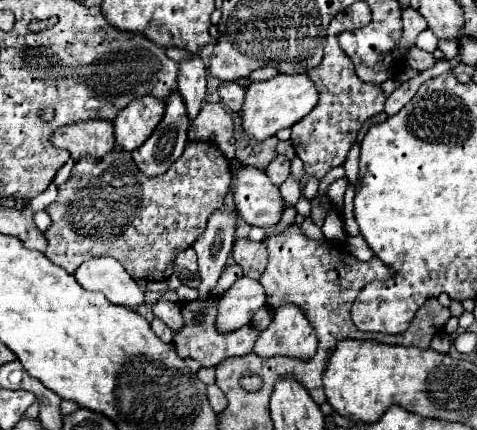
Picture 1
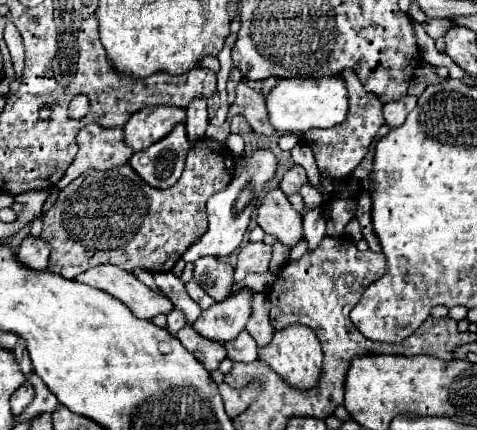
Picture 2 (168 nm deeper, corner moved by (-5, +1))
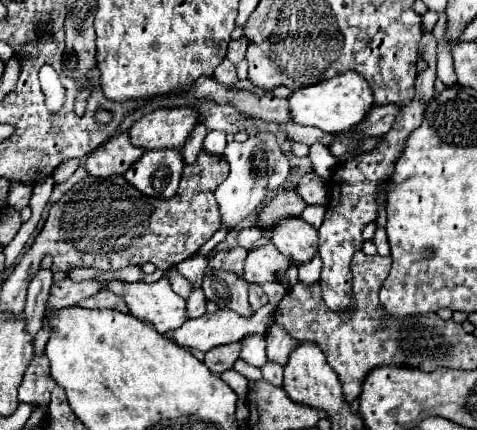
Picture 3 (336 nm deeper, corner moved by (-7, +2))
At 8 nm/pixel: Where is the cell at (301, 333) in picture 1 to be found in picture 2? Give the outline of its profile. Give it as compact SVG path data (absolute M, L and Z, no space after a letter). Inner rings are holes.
M293 324L293 326L285 326L285 330L275 330L273 342L269 342L269 346L265 346L265 350L259 348L259 360L267 362L291 386L313 388L321 374L323 352L321 352L321 344L317 340L317 336L307 326Z

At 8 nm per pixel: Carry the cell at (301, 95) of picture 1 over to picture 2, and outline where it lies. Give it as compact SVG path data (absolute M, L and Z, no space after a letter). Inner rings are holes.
M283 78L265 96L269 122L277 132L307 132L309 128L331 128L345 120L347 90L343 80L331 78Z

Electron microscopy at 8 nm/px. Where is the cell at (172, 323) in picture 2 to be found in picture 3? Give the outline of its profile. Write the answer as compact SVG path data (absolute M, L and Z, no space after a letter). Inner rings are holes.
M193 289L191 295L187 297L187 313L191 319L195 317L201 317L205 313L205 307L207 307L207 297L203 293L203 289Z

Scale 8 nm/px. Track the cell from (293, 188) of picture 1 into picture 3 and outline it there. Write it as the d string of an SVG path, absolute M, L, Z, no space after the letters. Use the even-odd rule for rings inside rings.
M283 191L265 203L263 213L259 211L257 227L267 231L271 225L275 225L275 221L279 221L279 217L301 217L305 207L307 203L299 197L299 193Z

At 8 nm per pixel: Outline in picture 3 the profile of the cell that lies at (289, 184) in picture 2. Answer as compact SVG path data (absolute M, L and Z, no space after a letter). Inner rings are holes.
M307 173L303 175L303 179L299 181L297 193L305 199L307 205L327 205L327 197L329 197L329 183L321 177L317 177L315 173Z

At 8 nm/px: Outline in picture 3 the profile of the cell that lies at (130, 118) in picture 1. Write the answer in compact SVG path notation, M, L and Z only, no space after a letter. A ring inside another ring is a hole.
M189 107L157 109L129 129L131 143L145 149L181 149L193 127L201 121L201 113Z

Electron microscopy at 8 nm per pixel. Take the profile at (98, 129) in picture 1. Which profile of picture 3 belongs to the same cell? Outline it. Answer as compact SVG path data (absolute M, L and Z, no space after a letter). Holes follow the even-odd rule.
M121 133L119 137L113 137L111 141L99 145L99 149L95 149L87 157L87 171L93 177L123 175L141 155L143 149L131 145L129 135Z

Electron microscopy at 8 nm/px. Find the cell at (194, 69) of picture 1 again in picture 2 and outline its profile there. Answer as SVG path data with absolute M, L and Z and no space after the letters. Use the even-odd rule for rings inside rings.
M195 98L189 106L187 106L187 118L185 118L185 128L187 128L187 138L191 142L201 140L205 136L209 124L209 116L207 116L207 100L203 98Z

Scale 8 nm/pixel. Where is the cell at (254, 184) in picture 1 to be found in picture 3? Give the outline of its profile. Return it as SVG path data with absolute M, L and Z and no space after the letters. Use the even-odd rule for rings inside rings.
M301 217L281 219L281 223L269 231L269 239L295 265L311 261L319 245L317 229L313 229Z

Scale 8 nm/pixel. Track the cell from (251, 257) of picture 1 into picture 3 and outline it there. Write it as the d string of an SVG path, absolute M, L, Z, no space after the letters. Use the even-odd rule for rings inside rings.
M267 243L255 251L249 251L245 259L245 281L249 283L267 283L281 281L291 261L283 257L273 243Z

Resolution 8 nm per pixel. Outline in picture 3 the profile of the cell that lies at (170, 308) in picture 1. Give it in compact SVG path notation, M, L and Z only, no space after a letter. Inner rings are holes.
M229 343L229 345L219 345L211 351L205 353L205 365L215 373L215 375L221 375L223 371L229 371L233 369L235 361L239 359L239 349L241 349L241 343Z

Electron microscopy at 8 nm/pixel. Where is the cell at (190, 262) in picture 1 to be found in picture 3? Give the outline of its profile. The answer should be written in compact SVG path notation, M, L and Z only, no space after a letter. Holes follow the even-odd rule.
M225 271L207 273L203 277L203 291L209 301L217 303L219 309L231 309L245 319L253 317L255 313L247 299L249 283L241 281L241 277L235 273L225 273Z

